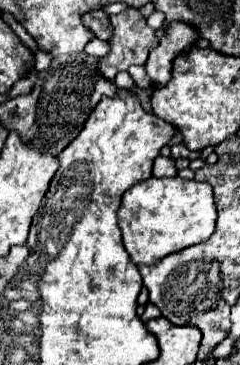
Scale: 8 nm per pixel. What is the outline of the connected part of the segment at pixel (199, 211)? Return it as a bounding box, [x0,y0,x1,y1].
[118,177,216,263]

